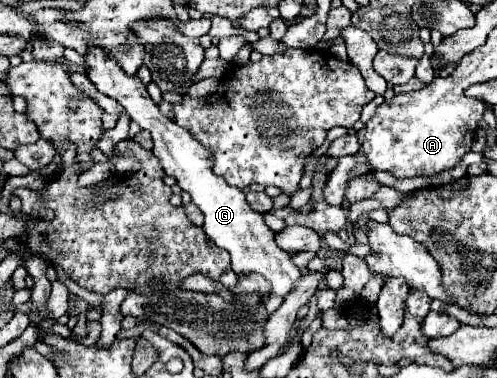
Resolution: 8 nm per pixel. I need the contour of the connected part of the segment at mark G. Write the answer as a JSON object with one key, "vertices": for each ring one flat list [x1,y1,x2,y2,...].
{"vertices":[[90,47,90,51,84,55,88,63,88,79,96,85,96,89,112,99,116,99,126,113,142,127,152,133,154,149,152,153,160,159,162,169,166,175,172,175,178,181,178,187,186,193,190,193,192,203,204,213,204,233,222,249,226,249,232,257,232,269,238,275,246,273,258,273,266,281,270,281,270,293,268,297,286,297,294,283,300,279,300,269,294,265,290,253,282,251,274,243,274,231,264,225,264,219,260,213,252,211,246,203,244,193,238,187,230,187,224,177,218,177,212,173,210,163,210,151,196,141,190,131,170,121,166,115,160,113,158,105,150,99,146,87,142,81,134,75,128,77,114,59,108,59,102,49]]}

